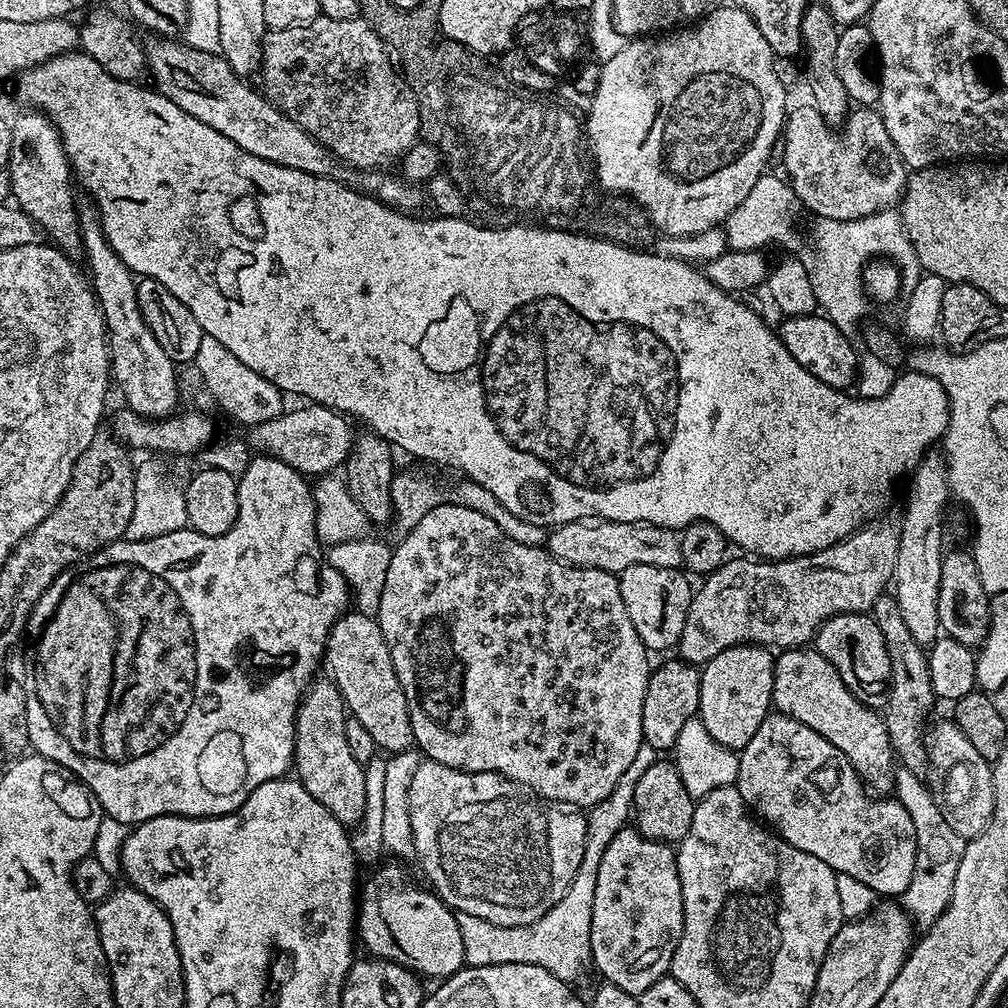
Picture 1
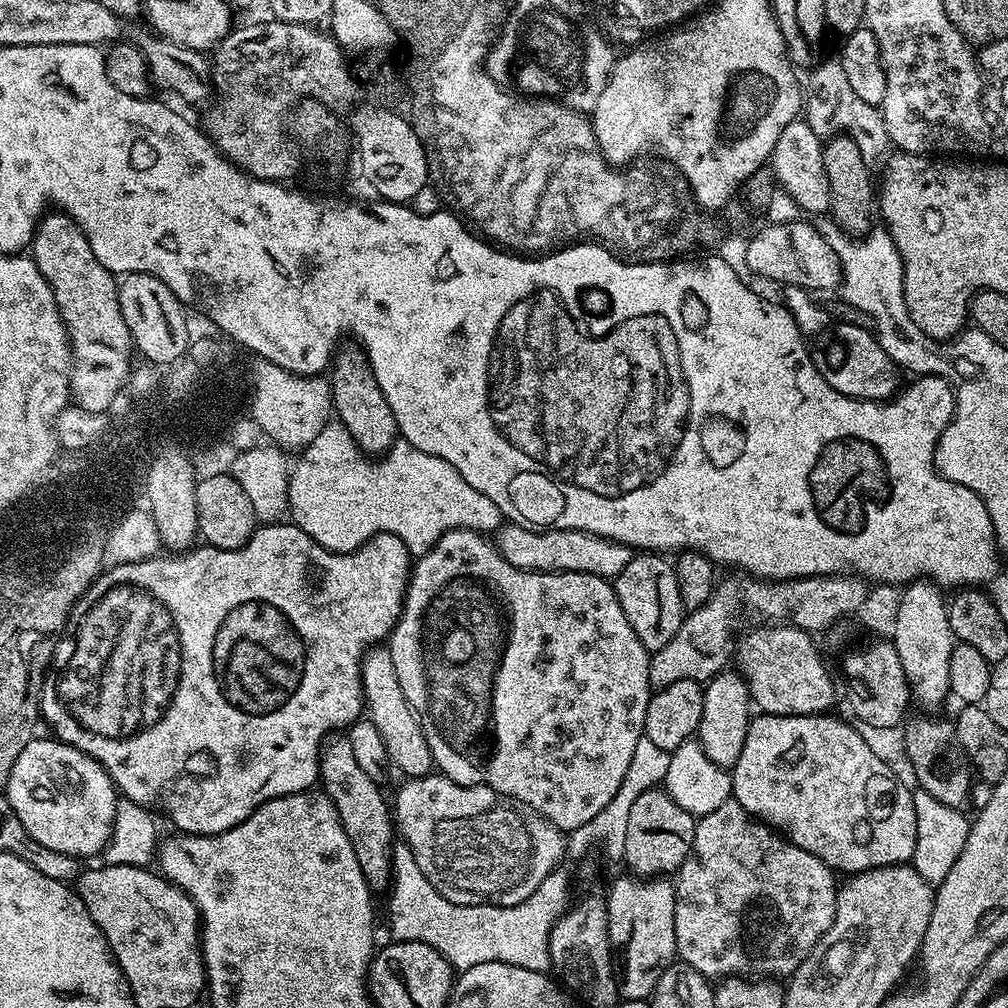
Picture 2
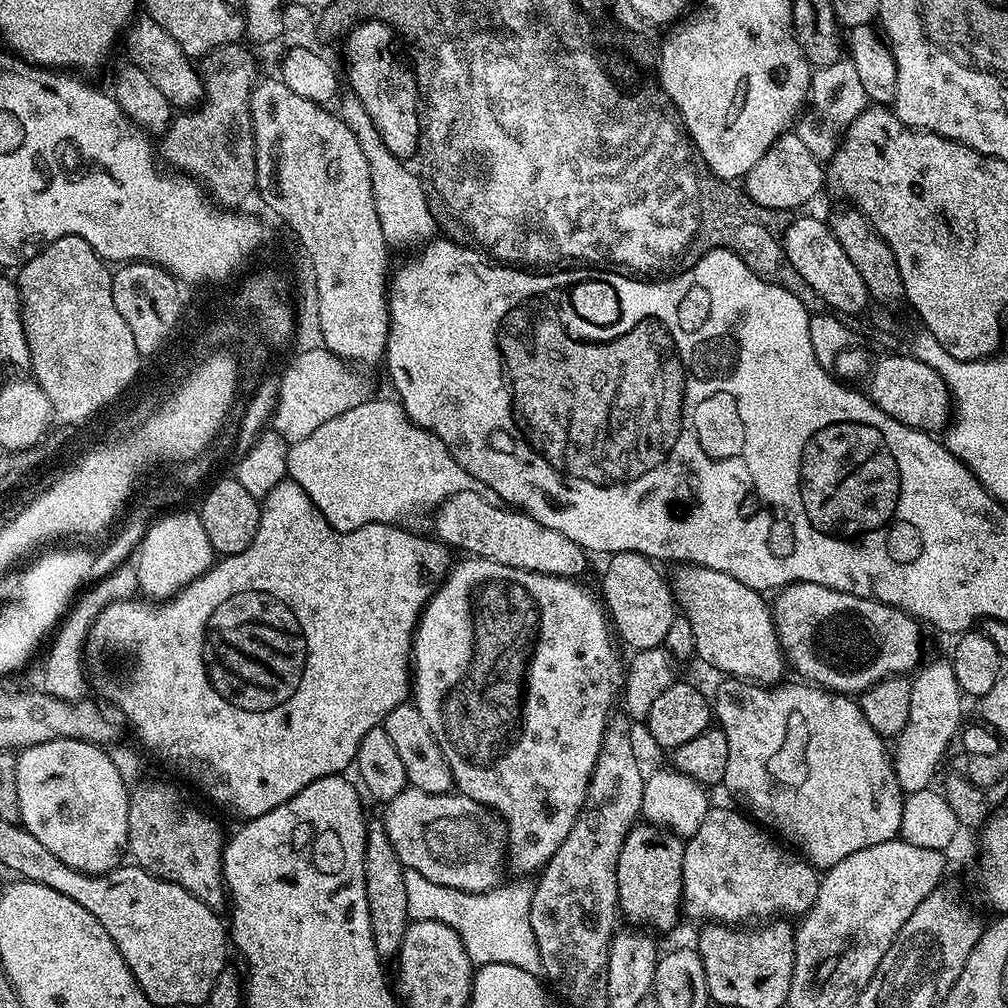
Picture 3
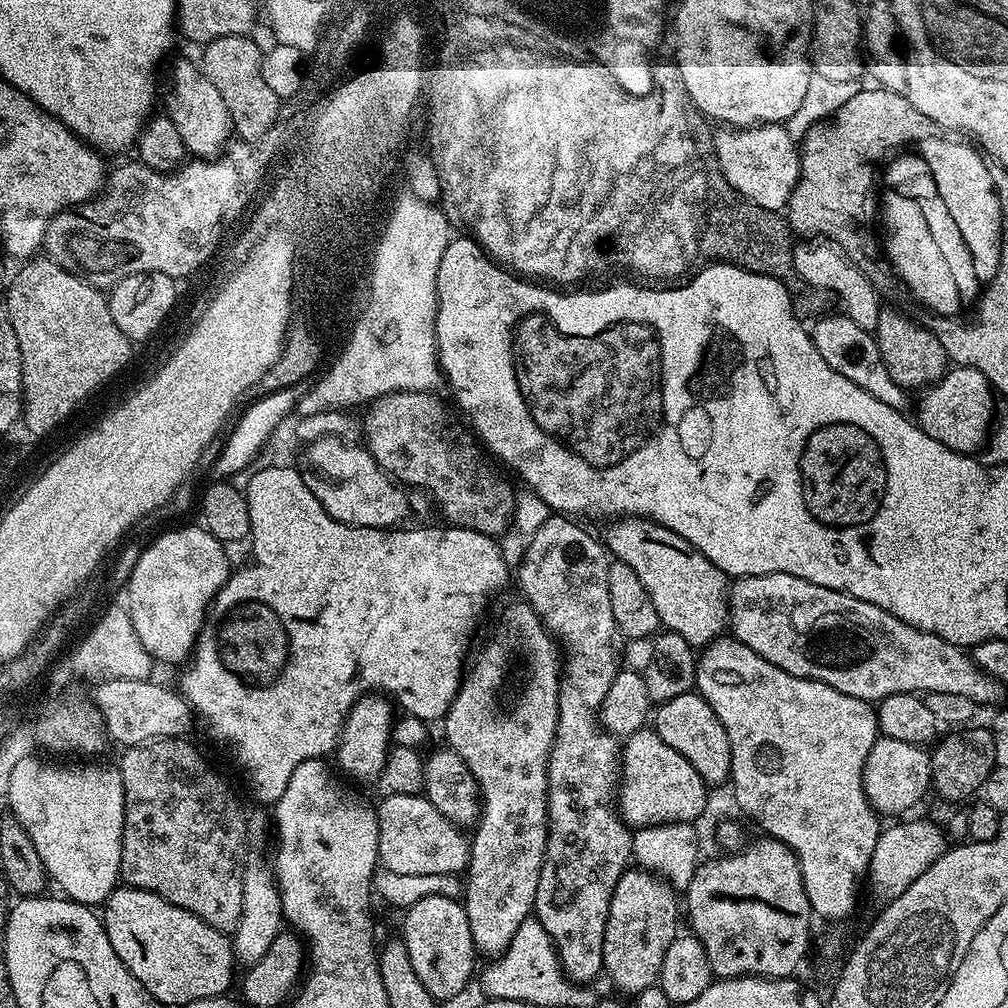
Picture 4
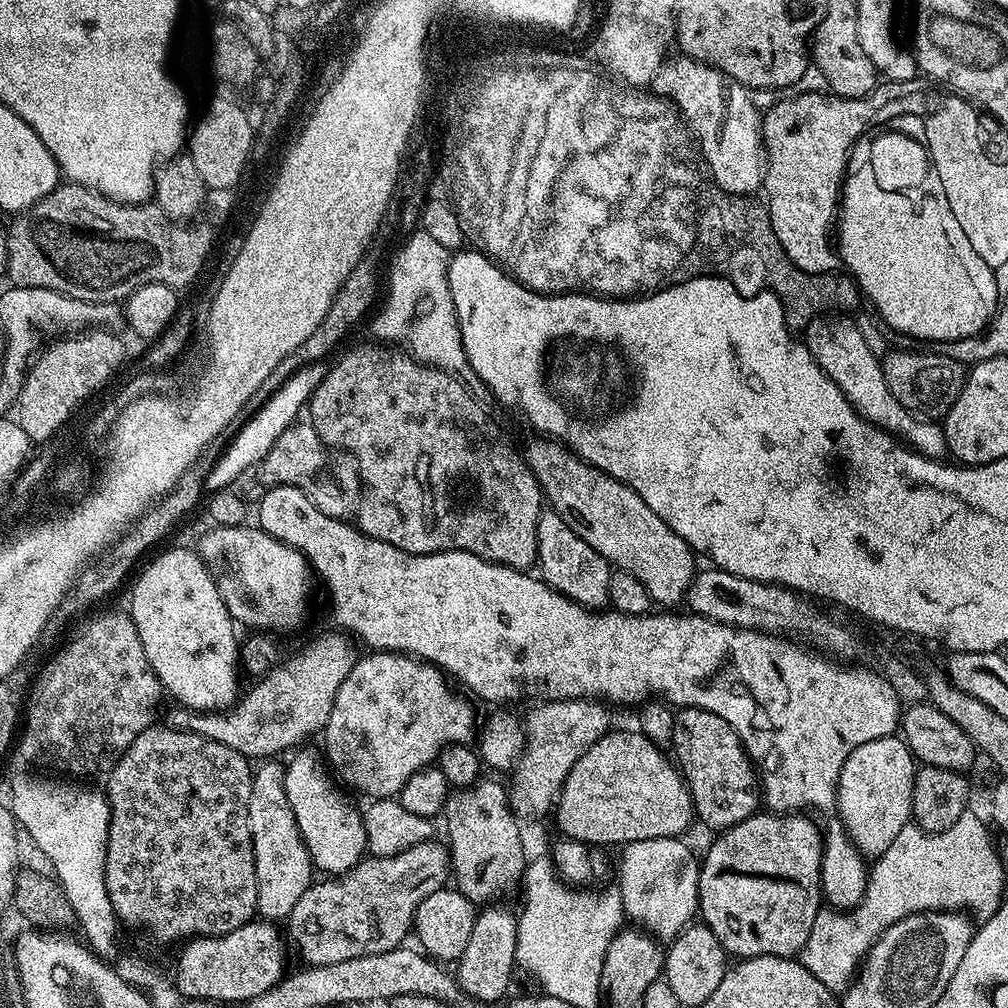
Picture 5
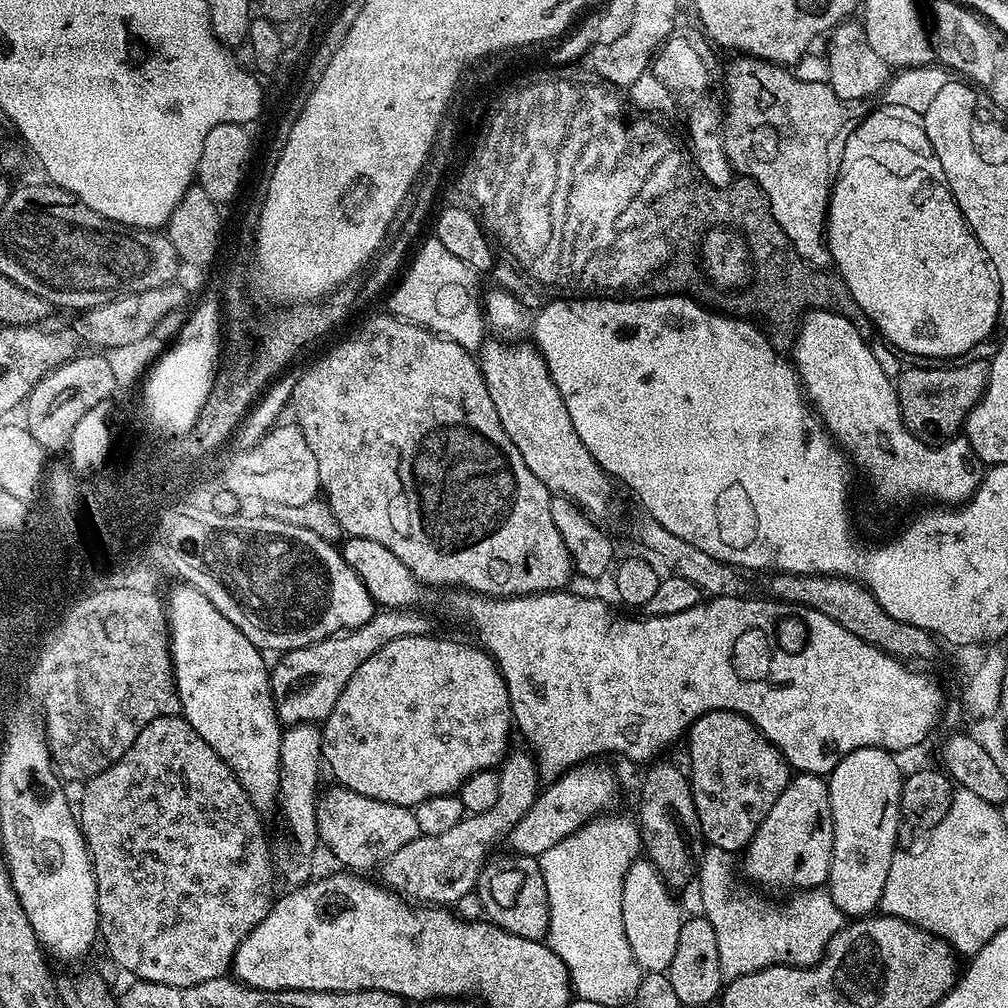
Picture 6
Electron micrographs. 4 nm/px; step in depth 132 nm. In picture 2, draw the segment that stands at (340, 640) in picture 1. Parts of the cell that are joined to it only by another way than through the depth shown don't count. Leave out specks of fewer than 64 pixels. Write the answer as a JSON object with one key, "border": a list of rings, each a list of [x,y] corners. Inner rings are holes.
{"border":[[[376,646],[365,655],[360,670],[360,682],[364,685],[364,700],[367,719],[378,726],[378,734],[382,734],[382,742],[386,742],[386,754],[390,754],[390,762],[397,773],[405,772],[405,777],[427,776],[433,771],[432,746],[426,742],[426,734],[422,730],[416,711],[406,702],[406,694],[402,694],[402,685],[398,682],[398,674],[394,670],[394,662],[387,647]]]}

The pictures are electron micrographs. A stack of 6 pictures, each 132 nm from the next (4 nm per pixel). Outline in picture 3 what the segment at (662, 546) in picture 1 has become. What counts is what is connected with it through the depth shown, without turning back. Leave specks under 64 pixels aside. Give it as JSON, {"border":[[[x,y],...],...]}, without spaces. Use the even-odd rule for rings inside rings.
{"border":[[[459,492],[439,505],[435,512],[435,535],[449,549],[461,548],[464,551],[461,553],[469,557],[502,562],[502,566],[514,566],[518,570],[541,572],[547,576],[578,578],[588,568],[589,553],[578,546],[578,542],[570,542],[566,534],[558,534],[558,530],[550,530],[550,526],[534,522],[534,518],[525,512],[501,506],[487,495]]]}

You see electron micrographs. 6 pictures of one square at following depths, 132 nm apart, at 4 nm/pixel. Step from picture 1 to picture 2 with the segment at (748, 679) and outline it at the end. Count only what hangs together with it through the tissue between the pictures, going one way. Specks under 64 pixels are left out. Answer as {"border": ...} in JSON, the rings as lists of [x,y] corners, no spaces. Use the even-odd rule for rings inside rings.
{"border":[[[725,670],[707,681],[703,690],[702,722],[698,733],[700,745],[710,762],[714,762],[719,768],[731,770],[742,754],[742,746],[746,746],[746,730],[754,715],[748,684],[739,671]]]}

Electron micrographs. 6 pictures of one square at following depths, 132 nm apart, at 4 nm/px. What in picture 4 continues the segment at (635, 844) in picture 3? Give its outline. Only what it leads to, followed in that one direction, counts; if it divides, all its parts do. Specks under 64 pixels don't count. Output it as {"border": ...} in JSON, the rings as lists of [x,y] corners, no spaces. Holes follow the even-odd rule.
{"border":[[[639,866],[629,867],[618,878],[618,886],[614,886],[602,942],[602,972],[628,998],[659,981],[662,958],[666,958],[666,950],[676,941],[676,923],[682,920],[682,908],[676,905],[676,896],[677,889],[667,880]]]}

